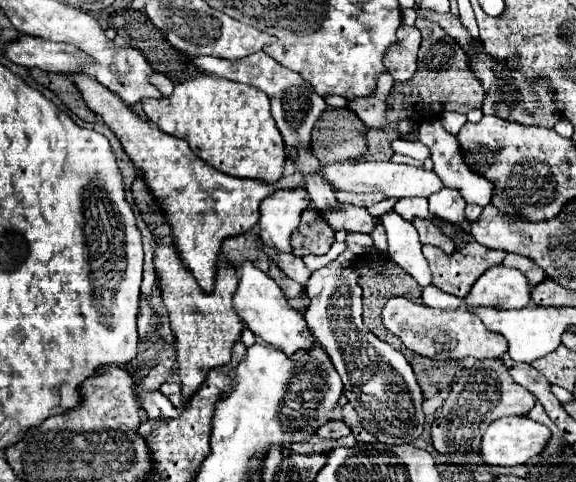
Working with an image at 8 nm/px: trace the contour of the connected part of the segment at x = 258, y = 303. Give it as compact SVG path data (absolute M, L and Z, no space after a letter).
M245 262L239 268L239 288L233 296L233 302L237 314L243 318L247 328L287 356L293 356L297 350L309 350L313 346L313 334L309 332L303 314L291 308L277 282L257 270L251 262Z

